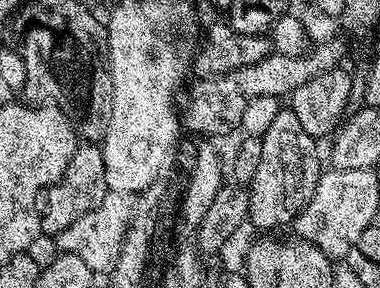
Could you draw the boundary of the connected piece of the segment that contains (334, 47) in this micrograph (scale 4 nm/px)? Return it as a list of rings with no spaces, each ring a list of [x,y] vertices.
[[[333,37],[330,41],[321,41],[317,46],[310,48],[301,55],[283,55],[270,53],[267,59],[259,59],[259,63],[251,63],[251,67],[239,67],[239,71],[224,73],[218,77],[197,79],[193,86],[190,84],[189,98],[183,105],[183,125],[193,133],[210,133],[217,137],[221,128],[236,130],[241,124],[243,107],[251,99],[259,95],[271,95],[278,99],[288,98],[307,79],[315,75],[323,75],[323,71],[331,71],[342,64],[345,57],[345,45],[339,38]]]

